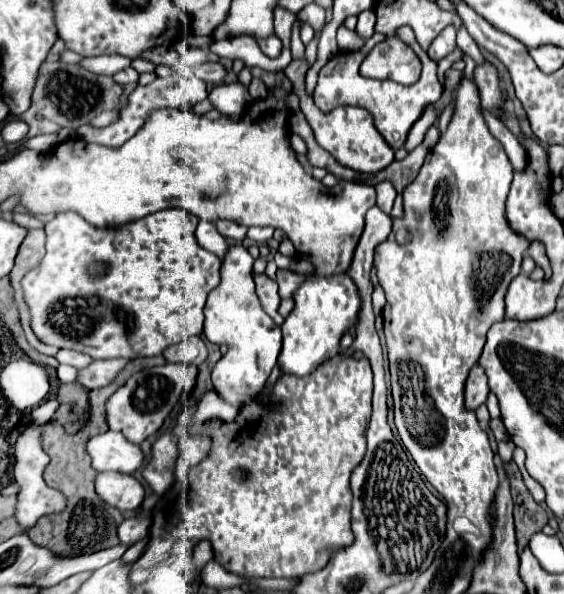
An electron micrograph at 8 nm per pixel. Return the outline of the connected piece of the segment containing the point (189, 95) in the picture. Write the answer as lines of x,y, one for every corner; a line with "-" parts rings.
173,75
173,77
167,77
167,79
157,79
151,85
135,87
133,93
127,97
129,99
127,107
123,107
119,111
119,117
111,125
103,127
103,129
95,129
91,125
85,125
85,127
77,129
77,135
83,137
89,143
99,143
99,145
105,145
105,147
121,147
125,143
125,139
131,139
145,125
145,121
147,121
151,111
155,111
159,107
179,107
179,109
187,107
187,109
191,109
195,103
203,101
205,97
207,97
205,83
201,83
195,77
193,79
185,79
185,77

